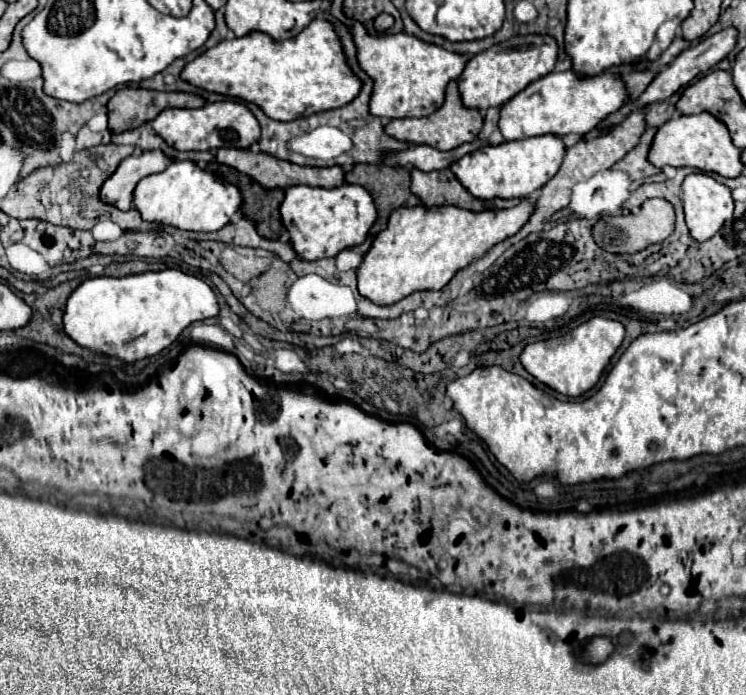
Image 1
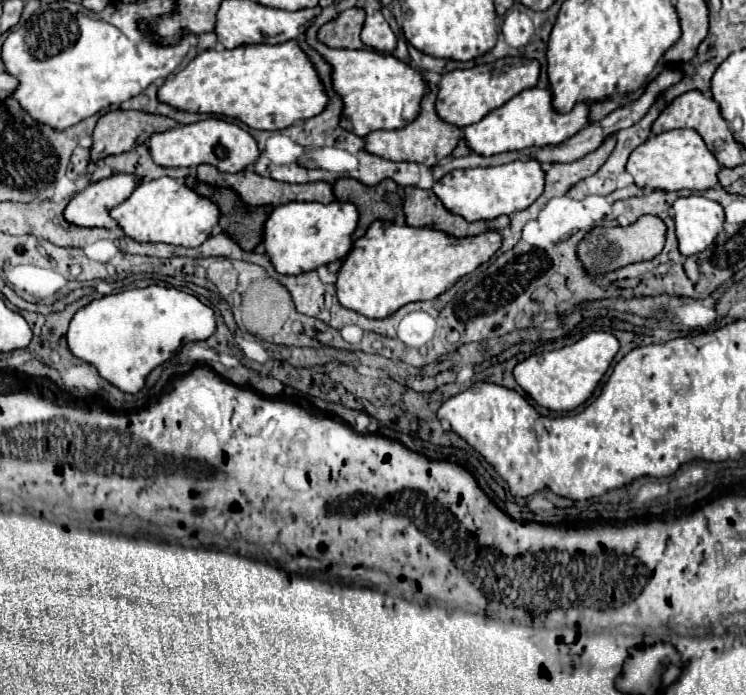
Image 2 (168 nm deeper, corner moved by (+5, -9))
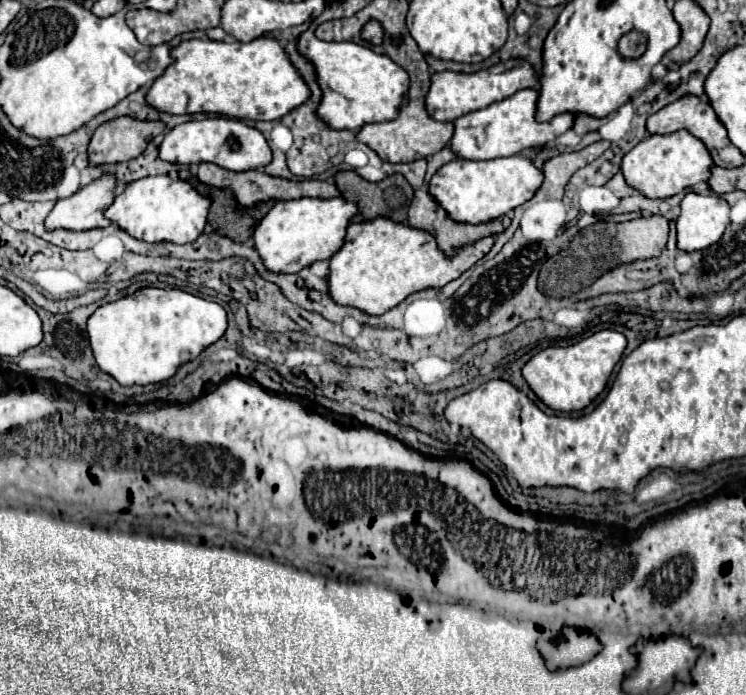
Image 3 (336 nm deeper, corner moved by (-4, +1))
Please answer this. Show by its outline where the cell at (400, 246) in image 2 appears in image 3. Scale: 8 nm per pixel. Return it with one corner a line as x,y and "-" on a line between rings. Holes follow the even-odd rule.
385,216
351,224
347,228
343,248
331,258
329,292
337,304
355,306
369,314
385,314
403,302
409,294
425,288
443,288
447,282
459,278
477,260
481,260
495,244
493,236
465,244
453,256
445,256
427,230
409,224
397,224

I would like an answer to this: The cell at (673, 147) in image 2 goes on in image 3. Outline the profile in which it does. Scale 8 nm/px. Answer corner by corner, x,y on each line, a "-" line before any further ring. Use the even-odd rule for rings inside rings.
677,130
671,134
653,134
641,140
621,164
623,176
629,186
641,190
649,198
669,198
685,188
709,180
713,168
713,158
707,146
687,130

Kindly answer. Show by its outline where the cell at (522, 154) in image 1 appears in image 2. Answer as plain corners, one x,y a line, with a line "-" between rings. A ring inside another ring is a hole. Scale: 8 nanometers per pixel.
536,160
528,162
510,162
494,168
466,168
466,170
450,170
444,178
440,178
432,192
440,198
446,210
452,214
460,214
468,222
476,220
492,220
502,214
510,216
528,208
544,190
544,172

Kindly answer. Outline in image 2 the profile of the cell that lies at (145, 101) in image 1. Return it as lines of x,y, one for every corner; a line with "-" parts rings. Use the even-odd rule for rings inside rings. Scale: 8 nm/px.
114,110
104,114
92,134
90,158
96,162
100,158
122,154
138,144
144,144
152,134
172,130
174,120
164,116
154,116
136,110

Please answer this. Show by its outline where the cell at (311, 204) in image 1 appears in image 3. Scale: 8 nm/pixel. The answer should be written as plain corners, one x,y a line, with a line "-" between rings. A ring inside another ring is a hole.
299,198
281,200
255,228
255,248
265,266
273,272
299,272
317,260
331,258
343,244
349,220
357,214
357,204
345,198

